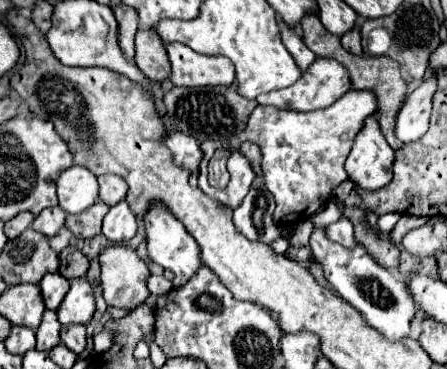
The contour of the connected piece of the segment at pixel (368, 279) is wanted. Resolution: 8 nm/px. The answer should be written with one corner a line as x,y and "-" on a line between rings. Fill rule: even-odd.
315,226
311,234
311,250
313,258
323,266
325,278
329,284
339,292
343,300
353,304
365,318
365,322
381,332
387,340
403,340
409,336
409,326
415,316
415,304
411,296
407,296
407,286
395,278
393,272
379,266
367,250
359,248
343,248
341,244
335,244
327,234
323,226

